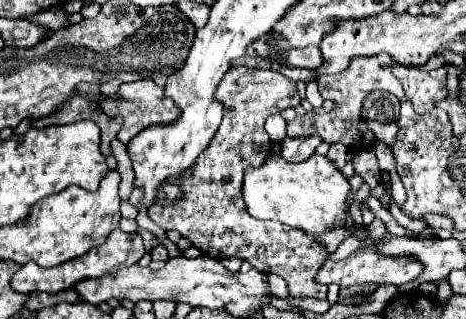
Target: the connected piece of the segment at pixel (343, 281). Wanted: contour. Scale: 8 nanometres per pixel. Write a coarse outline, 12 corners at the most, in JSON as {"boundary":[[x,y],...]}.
{"boundary":[[373,246],[327,260],[319,284],[395,284],[415,280],[415,258],[379,256]]}

